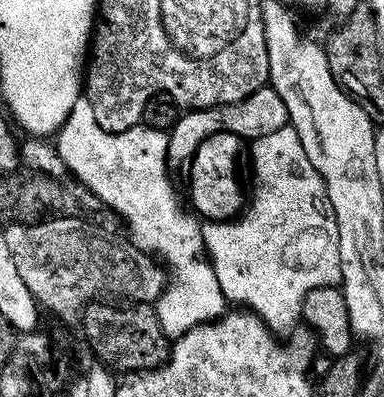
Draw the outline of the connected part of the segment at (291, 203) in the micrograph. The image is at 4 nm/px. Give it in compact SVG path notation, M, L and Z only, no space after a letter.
M292 125L275 133L258 135L252 143L253 171L258 179L250 203L248 200L246 209L230 220L204 222L201 231L226 302L244 305L264 320L272 334L287 337L302 318L301 302L307 293L319 287L338 286L341 282L339 224L330 209L324 179L307 159L307 153L303 153L303 141L299 141L299 133Z

